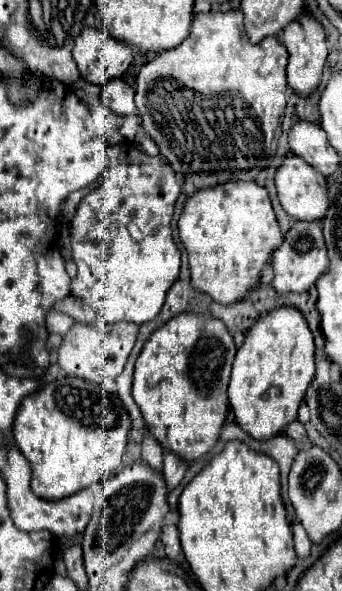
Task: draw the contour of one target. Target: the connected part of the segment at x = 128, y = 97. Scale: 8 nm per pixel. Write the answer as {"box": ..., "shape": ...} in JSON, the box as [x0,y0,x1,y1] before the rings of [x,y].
{"box":[102,78,136,116],"shape":[[[120,78],[110,80],[104,88],[102,88],[102,104],[106,108],[110,108],[112,112],[120,114],[120,116],[128,116],[136,112],[134,106],[134,90]]]}

